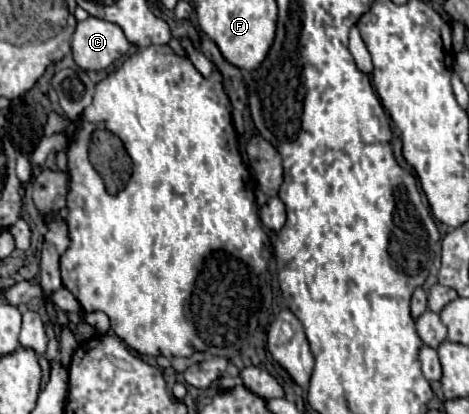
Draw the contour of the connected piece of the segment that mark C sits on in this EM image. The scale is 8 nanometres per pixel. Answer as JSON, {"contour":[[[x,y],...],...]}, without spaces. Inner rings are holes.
{"contour":[[[97,17],[79,21],[71,41],[73,59],[83,71],[101,71],[119,59],[119,55],[127,53],[127,49],[129,41],[123,29]]]}

